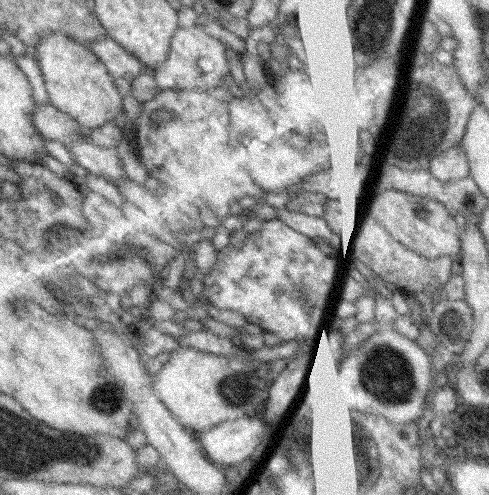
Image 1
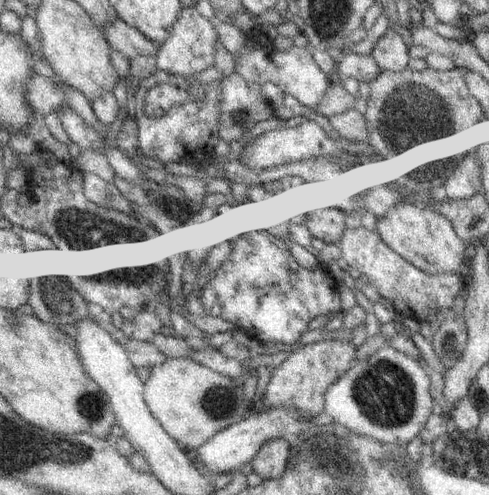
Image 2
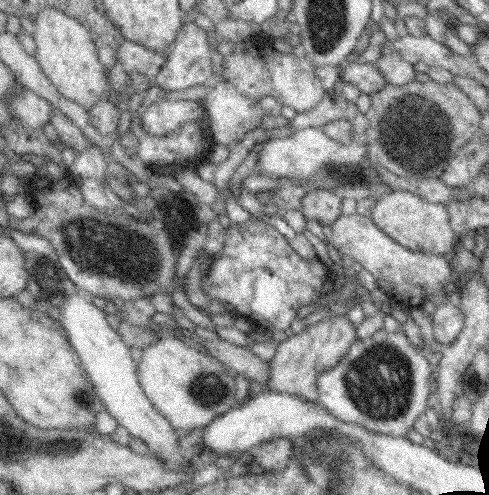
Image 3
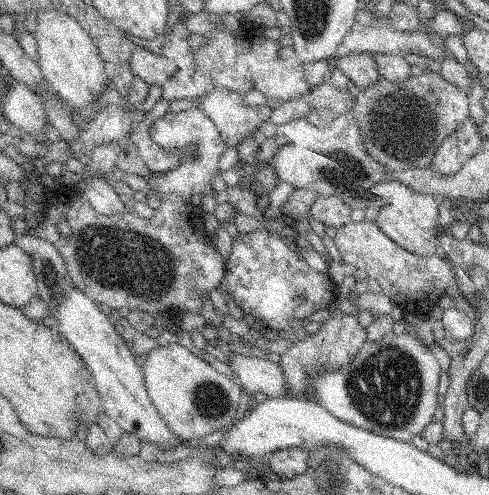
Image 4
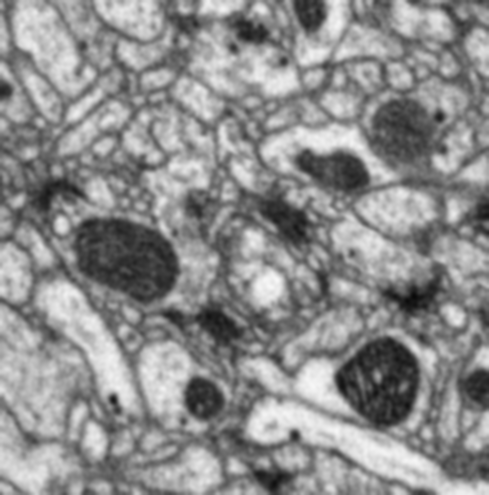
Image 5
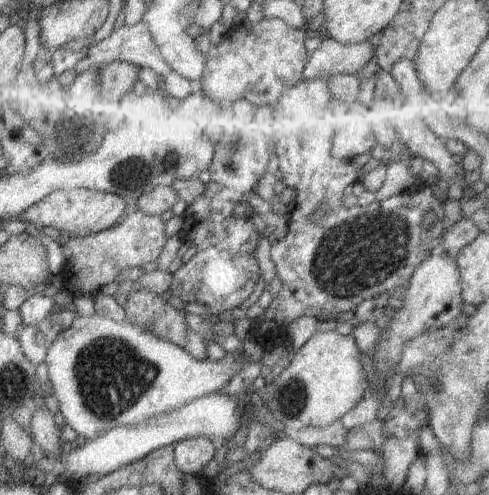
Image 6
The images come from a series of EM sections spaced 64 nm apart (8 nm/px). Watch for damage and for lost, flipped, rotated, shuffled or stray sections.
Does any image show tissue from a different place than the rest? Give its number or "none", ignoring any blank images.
none

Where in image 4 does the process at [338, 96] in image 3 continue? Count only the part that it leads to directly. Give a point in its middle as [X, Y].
[323, 96]

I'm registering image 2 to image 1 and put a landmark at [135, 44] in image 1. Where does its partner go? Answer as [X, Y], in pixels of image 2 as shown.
[139, 21]

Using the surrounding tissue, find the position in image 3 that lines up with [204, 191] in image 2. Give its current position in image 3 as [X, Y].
[206, 200]

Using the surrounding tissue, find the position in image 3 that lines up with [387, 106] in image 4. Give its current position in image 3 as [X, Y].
[397, 114]

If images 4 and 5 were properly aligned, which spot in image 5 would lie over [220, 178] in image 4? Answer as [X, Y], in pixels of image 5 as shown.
[218, 174]

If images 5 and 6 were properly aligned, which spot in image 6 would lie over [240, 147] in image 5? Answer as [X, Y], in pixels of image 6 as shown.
[232, 149]

